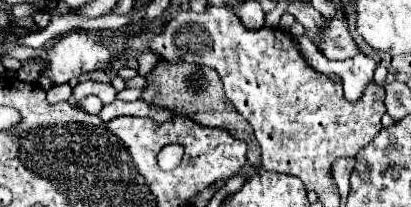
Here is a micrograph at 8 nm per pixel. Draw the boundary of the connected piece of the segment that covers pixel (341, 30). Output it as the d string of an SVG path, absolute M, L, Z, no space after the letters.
M337 17L331 19L329 31L325 33L319 49L329 59L349 59L349 57L355 57L361 51L357 47L357 43L353 41L353 37L349 35L345 19L337 19Z

